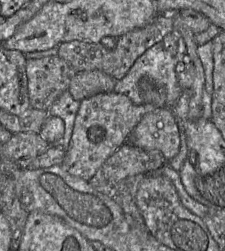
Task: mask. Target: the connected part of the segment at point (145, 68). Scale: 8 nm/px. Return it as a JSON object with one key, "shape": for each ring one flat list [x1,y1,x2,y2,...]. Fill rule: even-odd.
{"shape":[[157,43,141,55,120,80,117,80,114,92,126,95,134,104,145,104,138,89,138,82,143,77,149,77,166,90,164,108,172,109,182,94,178,83,176,66,178,59]]}

